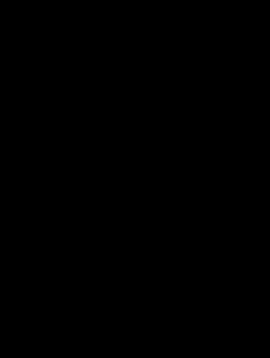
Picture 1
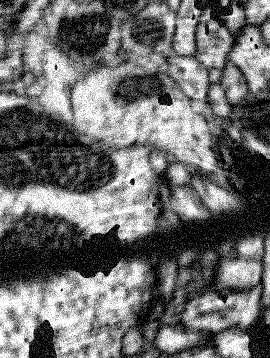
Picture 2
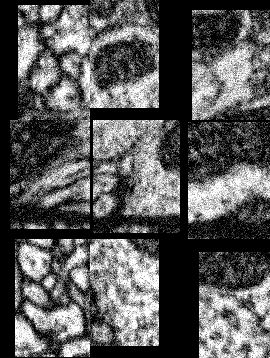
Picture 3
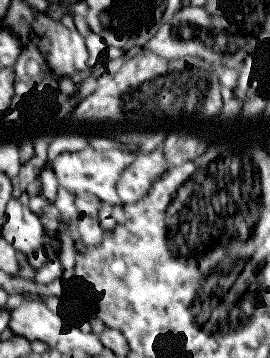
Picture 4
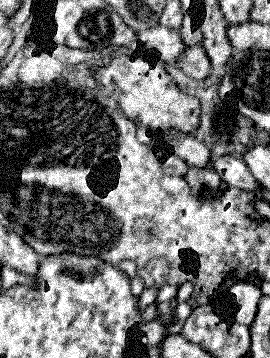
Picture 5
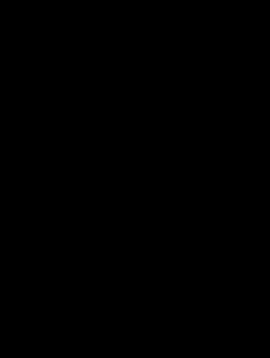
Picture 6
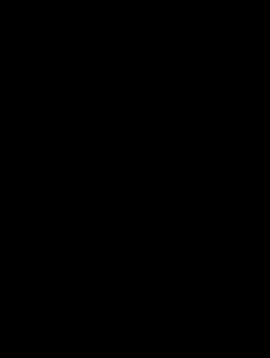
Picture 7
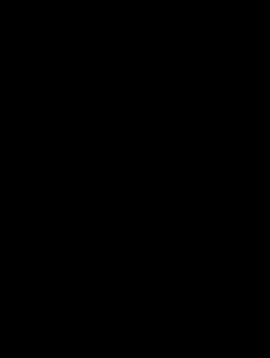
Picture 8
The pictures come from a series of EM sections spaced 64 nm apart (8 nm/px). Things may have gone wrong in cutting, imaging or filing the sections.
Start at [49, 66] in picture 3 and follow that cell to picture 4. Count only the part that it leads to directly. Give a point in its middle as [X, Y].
[4, 88]

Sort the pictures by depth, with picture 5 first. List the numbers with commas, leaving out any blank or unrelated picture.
5, 2, 3, 4

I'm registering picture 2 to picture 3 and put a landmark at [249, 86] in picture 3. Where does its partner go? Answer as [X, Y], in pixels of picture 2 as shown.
[43, 88]

